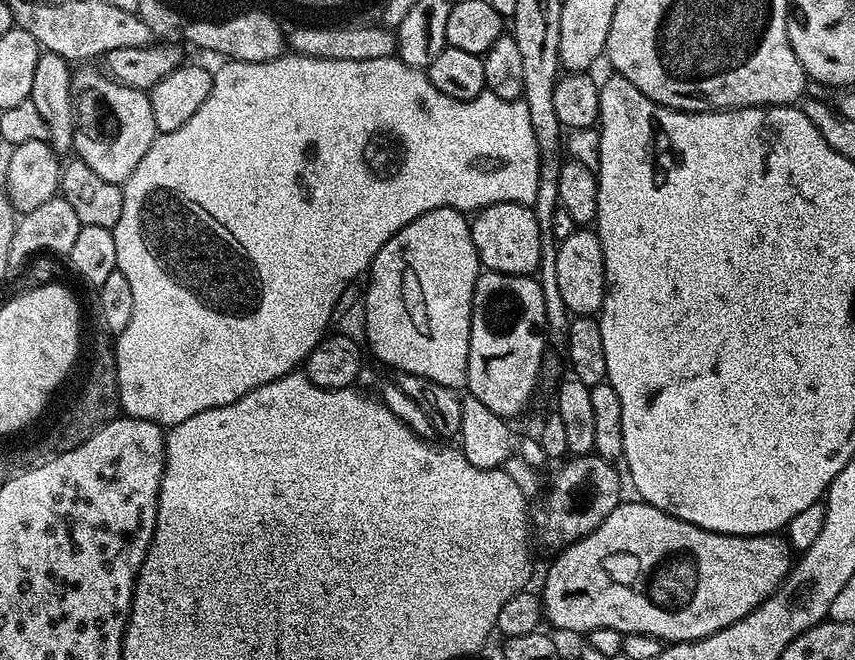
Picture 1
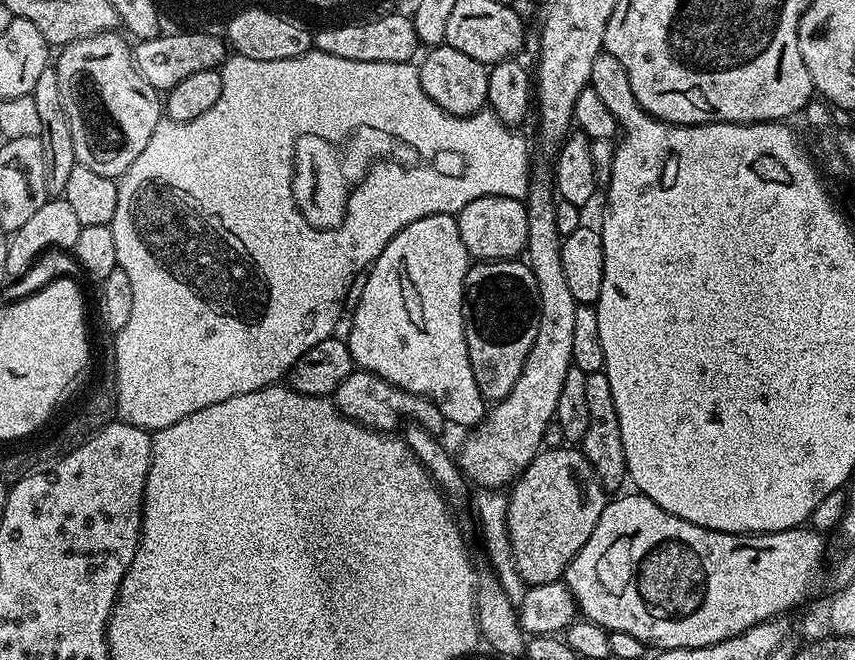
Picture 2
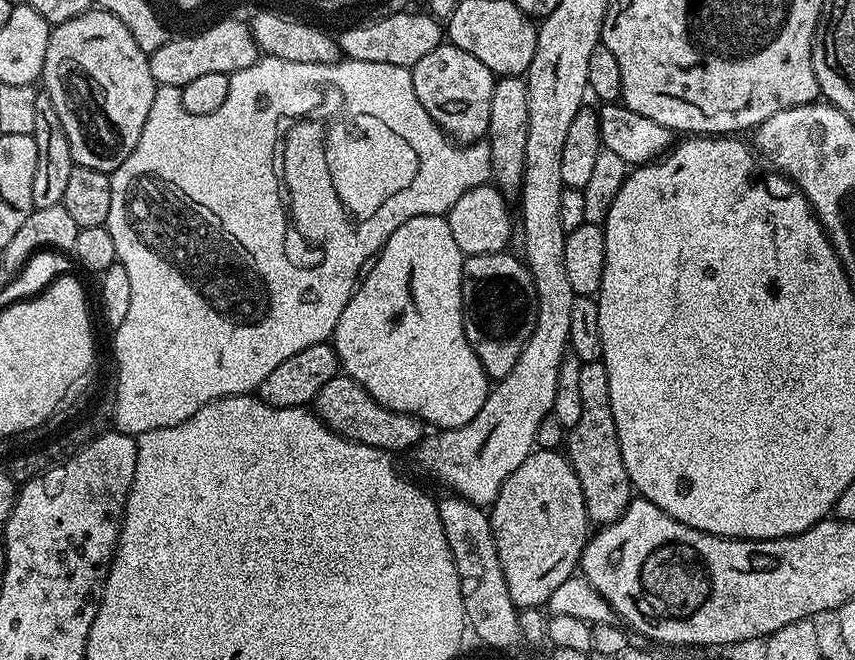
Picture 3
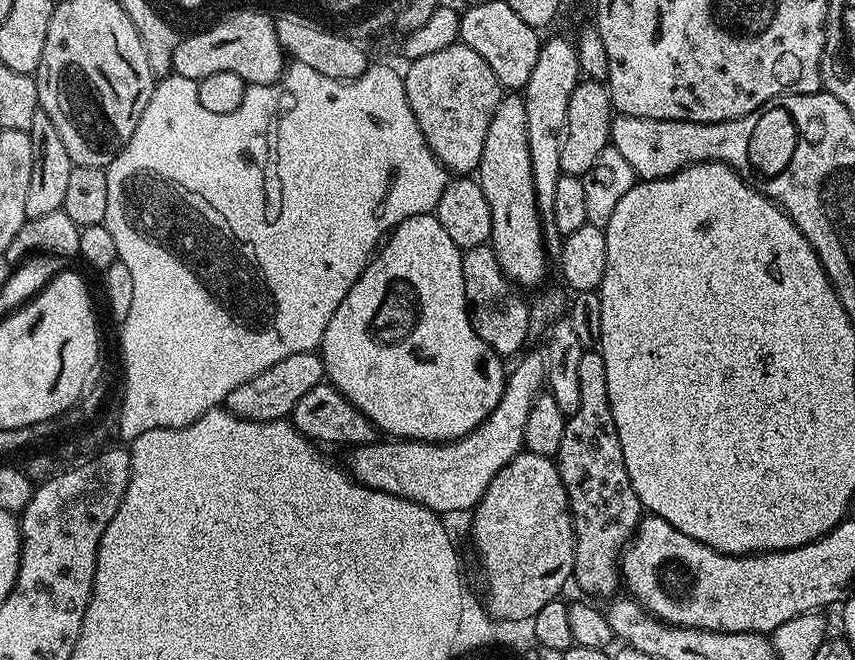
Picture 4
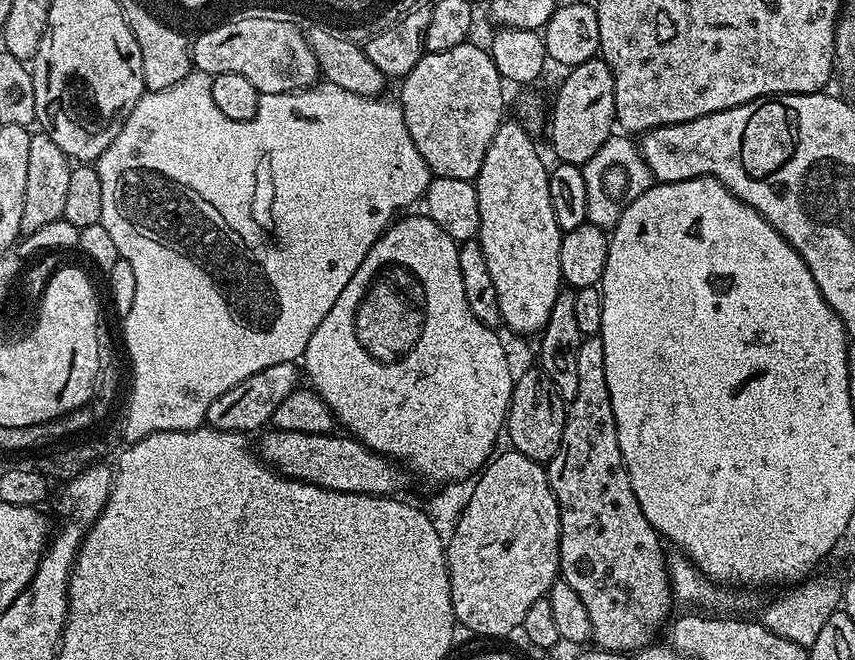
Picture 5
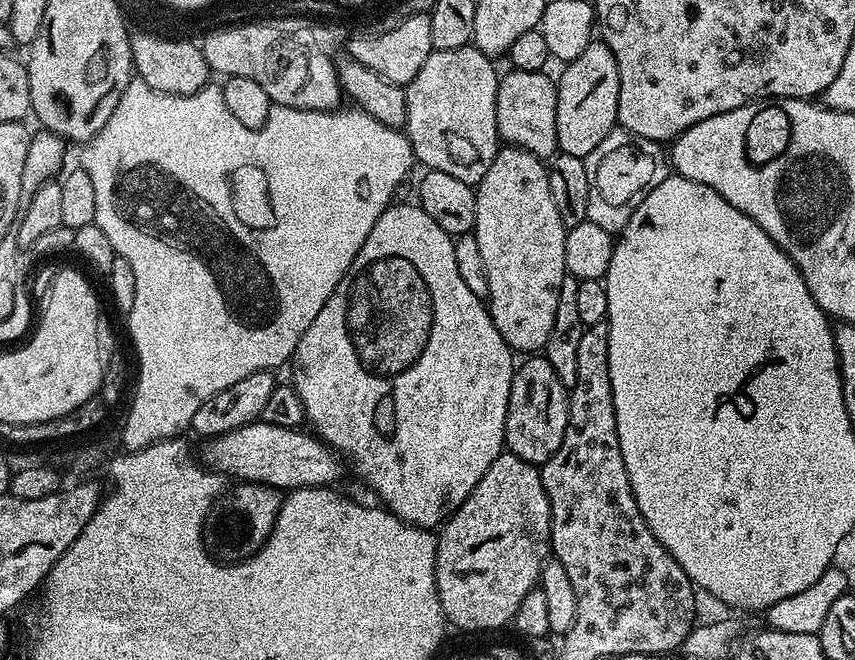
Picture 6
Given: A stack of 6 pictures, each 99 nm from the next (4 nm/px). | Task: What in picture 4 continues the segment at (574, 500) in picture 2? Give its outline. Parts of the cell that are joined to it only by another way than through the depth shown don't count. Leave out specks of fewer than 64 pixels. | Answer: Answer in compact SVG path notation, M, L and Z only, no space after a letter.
M522 450L494 474L494 482L486 486L486 494L482 494L471 516L472 544L484 571L484 584L488 587L486 608L496 620L536 616L546 602L561 595L564 583L573 579L576 535L572 529L572 513L568 511L566 486L562 486L555 459Z

